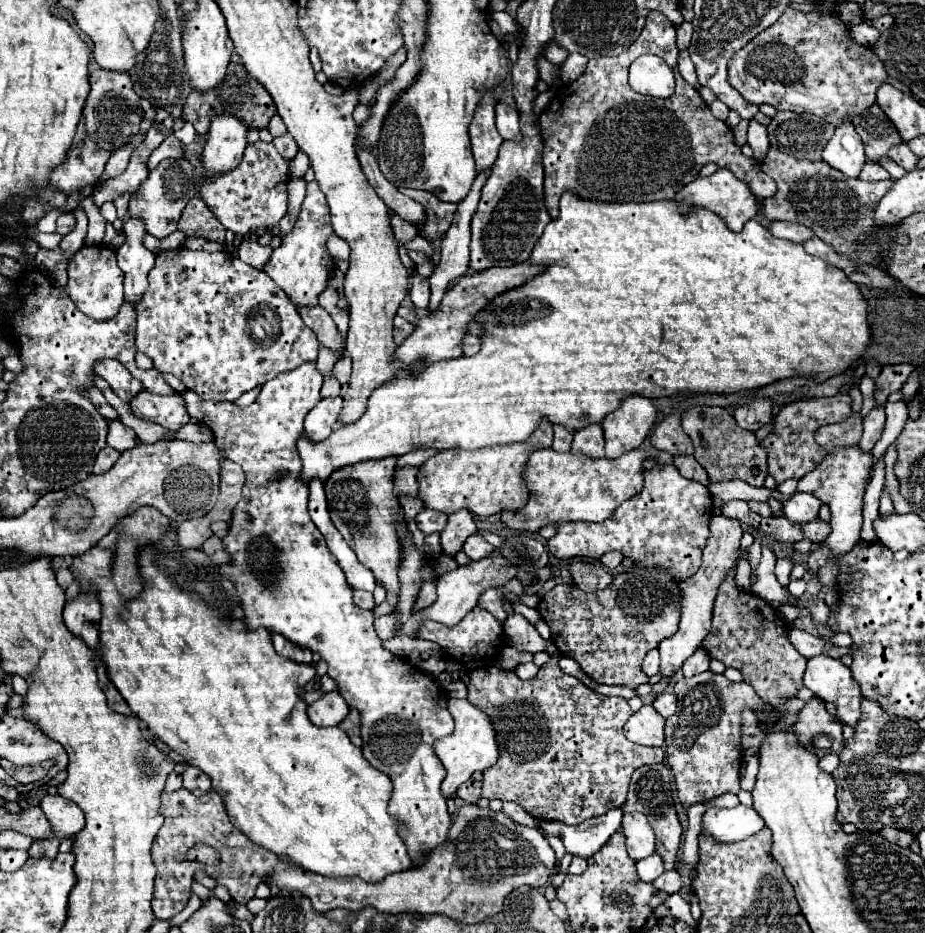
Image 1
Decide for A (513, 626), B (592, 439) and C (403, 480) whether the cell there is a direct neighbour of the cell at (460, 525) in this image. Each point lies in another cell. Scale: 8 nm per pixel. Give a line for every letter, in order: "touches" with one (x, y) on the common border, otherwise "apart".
A: apart
B: apart
C: apart

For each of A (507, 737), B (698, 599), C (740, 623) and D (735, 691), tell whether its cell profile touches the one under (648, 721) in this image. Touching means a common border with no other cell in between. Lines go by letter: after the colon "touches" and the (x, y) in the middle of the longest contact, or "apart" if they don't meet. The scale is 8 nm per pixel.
A: touches (636, 742)
B: apart
C: apart
D: touches (664, 733)

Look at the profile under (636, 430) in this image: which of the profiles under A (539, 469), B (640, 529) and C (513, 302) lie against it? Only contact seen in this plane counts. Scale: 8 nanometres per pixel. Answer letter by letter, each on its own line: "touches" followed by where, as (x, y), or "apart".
A: touches (622, 454)
B: apart
C: touches (627, 396)

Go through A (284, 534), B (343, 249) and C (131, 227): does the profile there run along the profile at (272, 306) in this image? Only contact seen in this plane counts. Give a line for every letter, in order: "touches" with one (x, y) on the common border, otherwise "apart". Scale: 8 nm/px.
A: touches (208, 398)
B: apart
C: touches (147, 280)

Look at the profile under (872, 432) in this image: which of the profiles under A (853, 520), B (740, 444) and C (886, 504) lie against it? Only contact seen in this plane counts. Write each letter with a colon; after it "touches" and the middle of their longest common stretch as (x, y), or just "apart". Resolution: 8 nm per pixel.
A: touches (863, 449)
B: apart
C: apart

